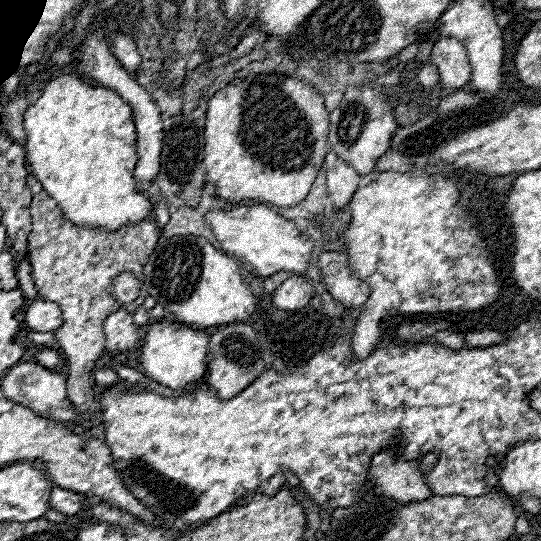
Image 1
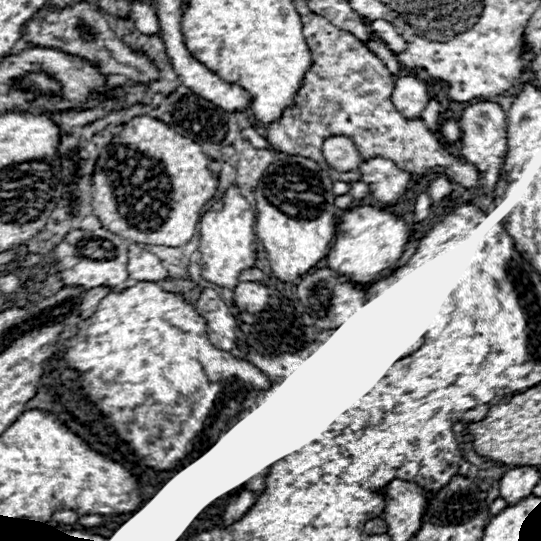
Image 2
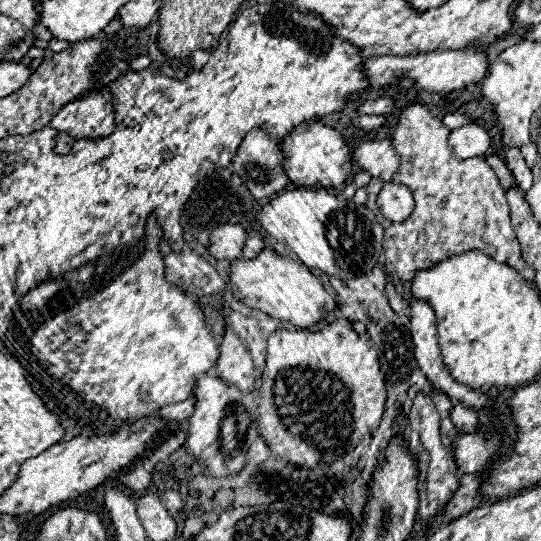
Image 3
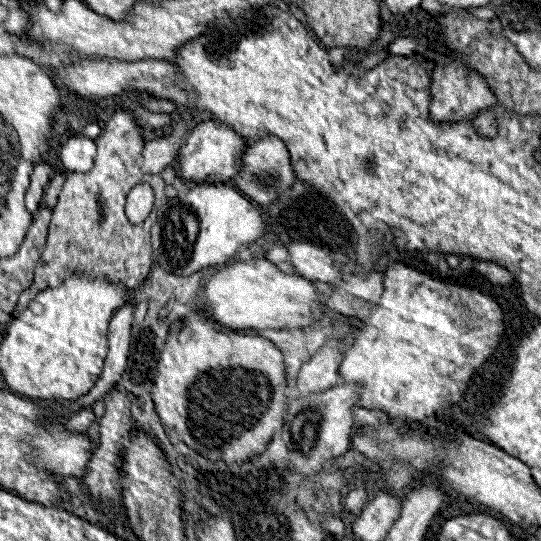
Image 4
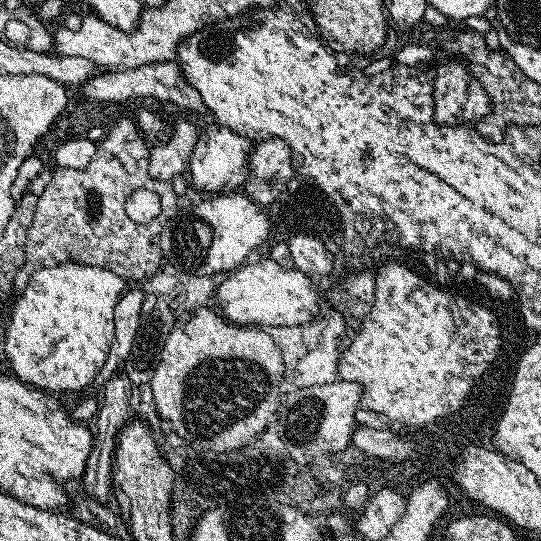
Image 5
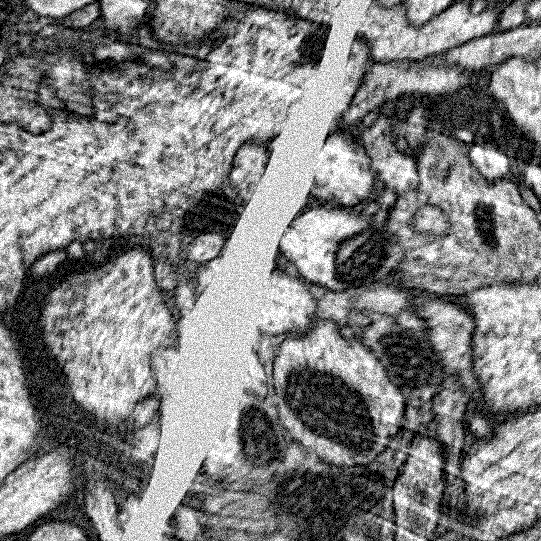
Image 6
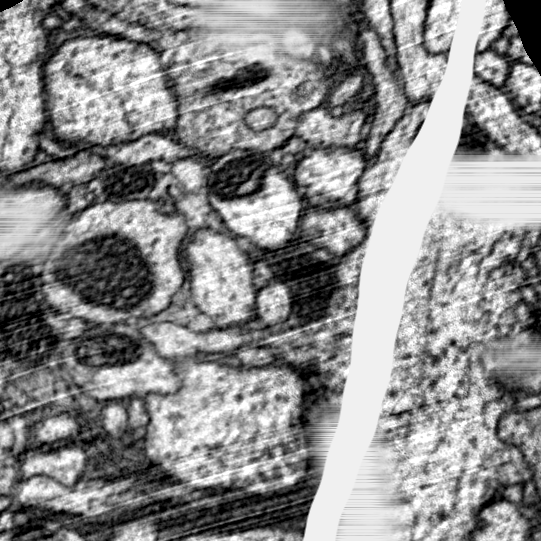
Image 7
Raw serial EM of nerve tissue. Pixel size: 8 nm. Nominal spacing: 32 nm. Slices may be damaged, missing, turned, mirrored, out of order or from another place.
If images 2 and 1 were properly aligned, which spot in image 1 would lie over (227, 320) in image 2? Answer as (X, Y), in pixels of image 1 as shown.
(337, 288)

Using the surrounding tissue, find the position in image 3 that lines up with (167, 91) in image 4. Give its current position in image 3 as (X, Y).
(366, 91)

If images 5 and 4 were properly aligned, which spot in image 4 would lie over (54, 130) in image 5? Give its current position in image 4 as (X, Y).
(53, 127)

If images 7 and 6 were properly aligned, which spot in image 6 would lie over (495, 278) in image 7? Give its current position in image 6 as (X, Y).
(190, 83)

